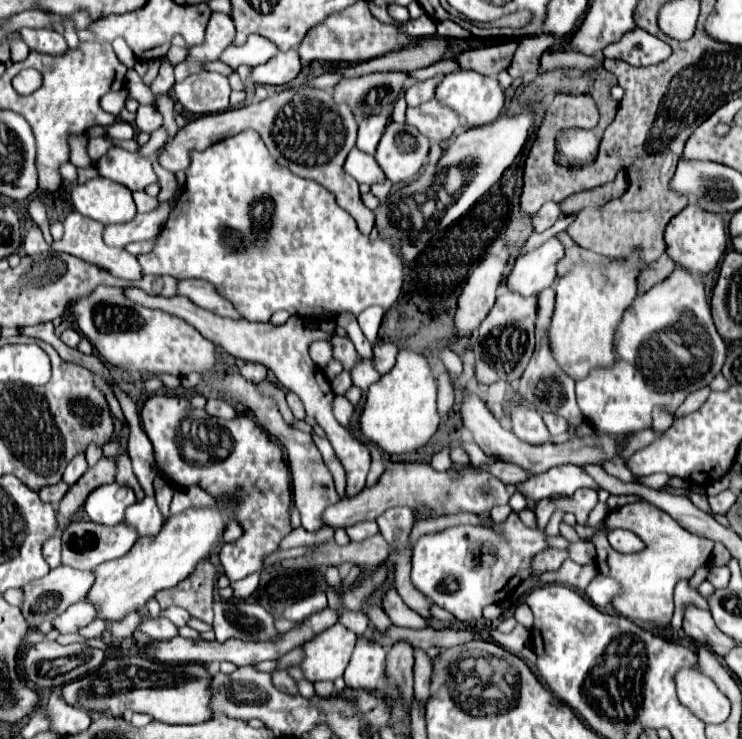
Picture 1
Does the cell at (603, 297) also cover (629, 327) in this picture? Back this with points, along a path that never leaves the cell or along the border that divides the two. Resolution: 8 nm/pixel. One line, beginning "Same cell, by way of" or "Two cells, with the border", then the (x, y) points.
Two cells, with the border (575, 382), (586, 378), (592, 370), (610, 369), (615, 364), (614, 334), (622, 321), (624, 312), (632, 305), (637, 294)

